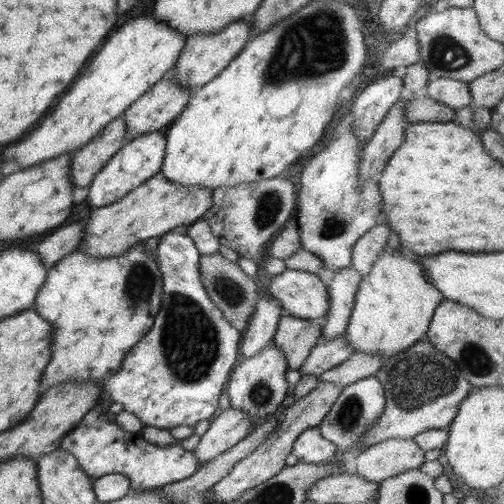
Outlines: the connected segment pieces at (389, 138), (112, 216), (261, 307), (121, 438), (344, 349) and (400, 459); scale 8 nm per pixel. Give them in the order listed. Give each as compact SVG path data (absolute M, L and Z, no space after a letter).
M404 99L398 100L389 108L371 140L364 147L364 158L359 164L360 181L372 181L380 178L388 158L402 144L405 128L410 123L405 116Z
M159 172L119 201L95 208L88 218L76 222L74 226L60 226L49 232L36 246L36 253L47 269L79 249L100 259L118 257L153 236L161 236L178 227L182 230L184 226L201 219L212 206L212 194L212 189L174 185Z
M260 292L254 314L243 331L242 345L239 347L244 358L256 356L273 342L282 308L269 294L268 297L261 297Z
M101 401L90 409L82 420L61 440L59 446L73 454L81 469L94 480L105 474L125 474L130 479L132 490L148 490L192 476L199 469L199 460L195 458L192 450L181 446L156 446L142 443L142 450L132 448L132 444L116 423L105 417Z
M345 332L340 336L324 343L317 343L310 351L304 364L298 369L303 374L313 374L319 376L323 372L342 364L356 352L353 346L350 346L345 339Z
M392 438L373 444L358 452L356 472L370 482L380 483L390 476L419 468L426 461L422 450L412 438Z

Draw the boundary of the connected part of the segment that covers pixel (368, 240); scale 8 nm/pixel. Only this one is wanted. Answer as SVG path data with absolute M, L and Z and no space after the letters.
M377 224L365 232L356 242L351 257L353 266L362 276L366 276L378 260L378 255L388 248L390 228L386 224Z

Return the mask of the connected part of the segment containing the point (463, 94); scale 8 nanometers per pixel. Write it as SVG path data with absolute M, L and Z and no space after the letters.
M431 78L427 84L427 96L449 106L458 109L470 106L473 96L468 83L451 78Z

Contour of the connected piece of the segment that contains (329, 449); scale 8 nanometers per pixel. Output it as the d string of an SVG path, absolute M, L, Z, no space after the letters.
M317 427L303 430L293 444L293 453L298 462L310 464L340 463L340 472L344 471L343 462L335 460L337 446L326 440Z

